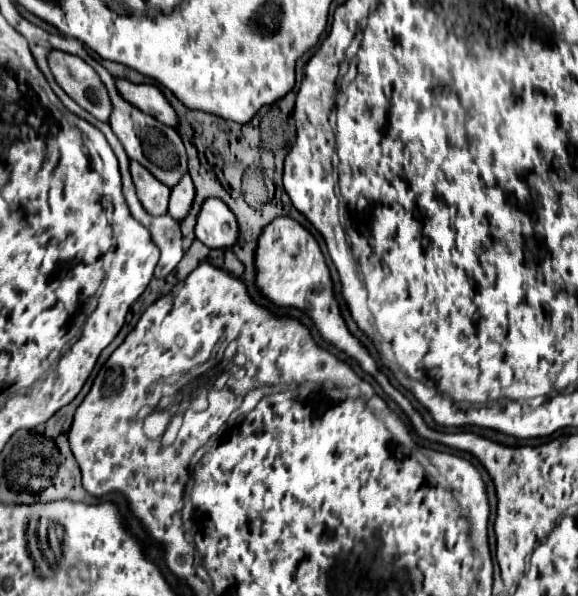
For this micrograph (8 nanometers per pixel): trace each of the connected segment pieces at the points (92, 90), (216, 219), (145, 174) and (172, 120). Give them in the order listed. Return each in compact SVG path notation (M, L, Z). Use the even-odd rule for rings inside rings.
M50 51L48 65L56 83L66 91L66 95L70 95L70 99L76 99L76 103L96 119L108 121L112 107L106 87L88 63L64 51Z
M206 199L196 219L196 239L210 249L232 247L238 239L238 223L234 213L220 199Z
M136 161L130 163L130 173L132 173L134 187L136 187L136 193L138 193L138 199L140 199L142 207L150 215L164 215L168 211L170 189L164 187L150 171L146 171Z
M116 79L116 89L120 91L120 97L140 111L156 117L160 123L168 127L176 127L178 119L170 103L164 99L164 95L154 85L134 85L128 79Z

